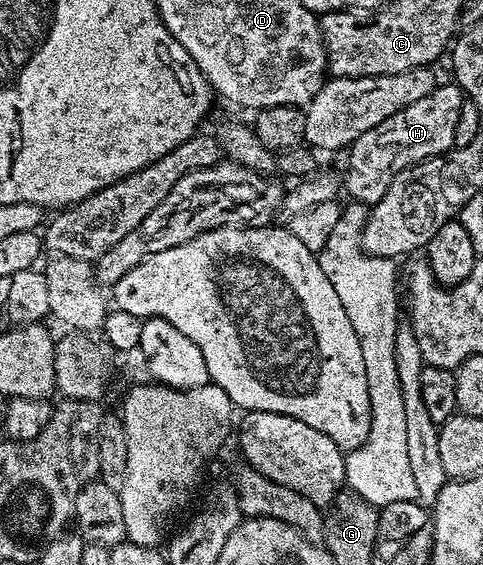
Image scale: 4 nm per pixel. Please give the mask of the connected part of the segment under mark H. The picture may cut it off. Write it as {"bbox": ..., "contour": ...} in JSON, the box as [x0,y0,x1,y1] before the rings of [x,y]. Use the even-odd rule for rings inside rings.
{"bbox":[344,84,464,204],"contour":[[[457,84],[449,85],[435,85],[433,92],[424,96],[424,100],[416,100],[416,104],[396,112],[396,116],[364,132],[364,136],[357,138],[345,151],[344,190],[351,194],[350,198],[355,203],[373,204],[380,201],[384,192],[388,192],[388,184],[392,184],[401,170],[444,154],[454,146],[456,119],[460,116],[464,95]]]}

